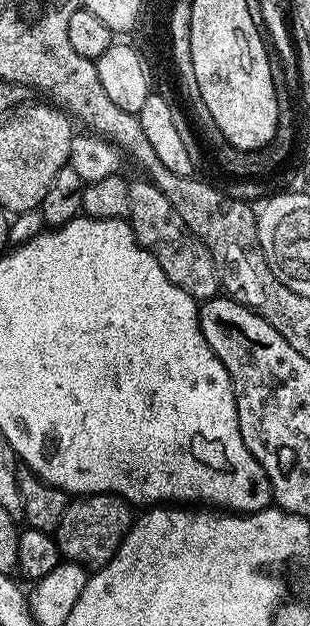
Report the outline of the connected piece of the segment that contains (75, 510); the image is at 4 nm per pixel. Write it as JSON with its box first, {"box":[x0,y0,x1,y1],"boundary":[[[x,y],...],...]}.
{"box":[55,494,135,572],"boundary":[[[86,494],[74,497],[67,512],[63,512],[63,520],[55,531],[62,559],[79,564],[90,572],[100,570],[113,559],[134,521],[135,514],[129,503],[117,494]]]}

